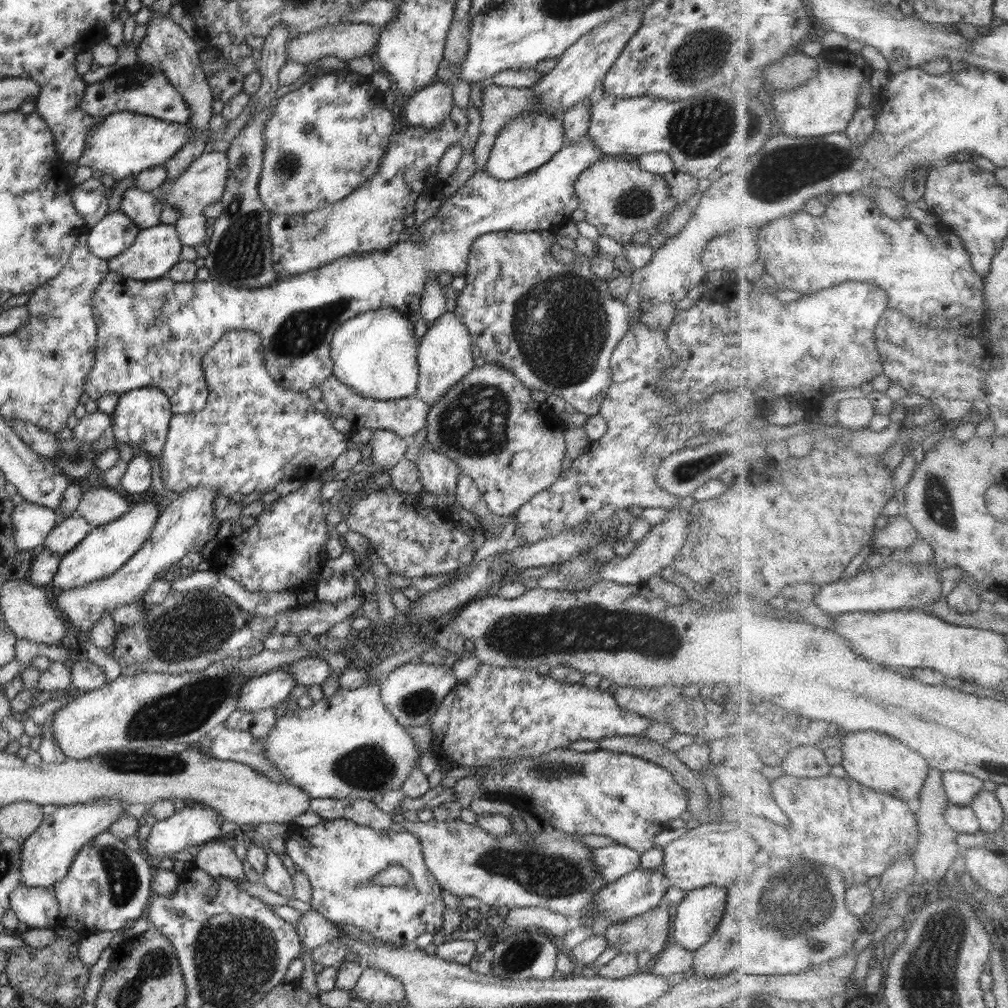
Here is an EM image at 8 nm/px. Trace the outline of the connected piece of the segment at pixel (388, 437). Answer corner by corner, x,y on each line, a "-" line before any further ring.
384,428
374,430
374,435
369,442
372,447
372,455
369,464
374,463
387,470
396,466
403,459
410,445
408,439
403,439
390,430

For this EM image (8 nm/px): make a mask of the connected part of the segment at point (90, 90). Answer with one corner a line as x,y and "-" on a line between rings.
156,74
144,82
134,83
128,80
102,80
89,84
84,88
82,100
78,107
82,112
93,117
106,117
114,112
135,112
141,115
153,116
155,119
171,123
186,124
190,120
190,107
182,99
182,93
174,89
163,74

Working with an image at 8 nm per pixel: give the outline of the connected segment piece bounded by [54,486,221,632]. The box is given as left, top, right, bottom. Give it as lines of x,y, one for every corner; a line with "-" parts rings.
200,486
190,488
179,493
175,500
164,501
160,516
147,537
142,548
130,557
114,574
95,580
81,587
57,591
56,609
62,611
66,621
70,623
70,630
90,630
104,613
114,612
118,605
132,604
142,600
146,590
151,585
153,577
176,565
190,552
200,552
210,540
218,534
218,524
221,522
214,517
214,499
212,487

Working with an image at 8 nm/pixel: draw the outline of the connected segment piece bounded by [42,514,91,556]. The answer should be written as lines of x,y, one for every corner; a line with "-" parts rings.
80,514
68,517
48,534
42,548
59,555
65,555
76,548
91,531
91,526

